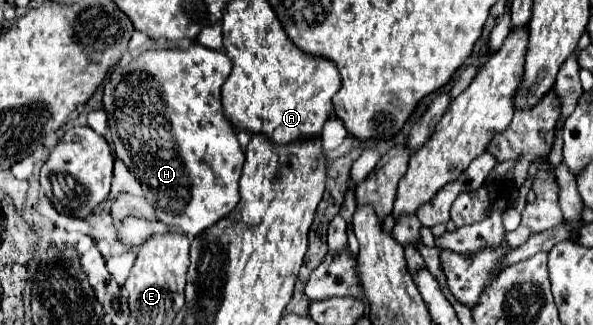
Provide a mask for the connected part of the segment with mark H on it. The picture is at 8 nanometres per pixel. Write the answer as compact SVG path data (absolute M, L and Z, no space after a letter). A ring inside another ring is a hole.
M192 43L186 49L158 49L158 51L144 51L140 53L134 61L130 61L126 67L118 67L106 87L104 87L104 111L108 113L108 127L112 133L112 143L114 143L114 151L118 155L118 159L122 159L126 163L126 167L130 169L130 173L140 181L142 189L144 189L144 197L146 201L156 209L156 215L162 223L166 223L168 227L182 231L186 235L198 235L204 229L208 229L210 225L214 225L218 219L222 219L224 215L228 215L240 201L238 195L238 179L240 179L240 171L242 171L242 163L244 163L244 153L238 145L236 139L236 131L230 125L230 121L222 115L222 103L220 103L220 91L224 81L228 79L232 71L232 61L228 59L228 55L224 51L212 51L202 47L200 43ZM126 75L140 75L138 81L128 81Z

